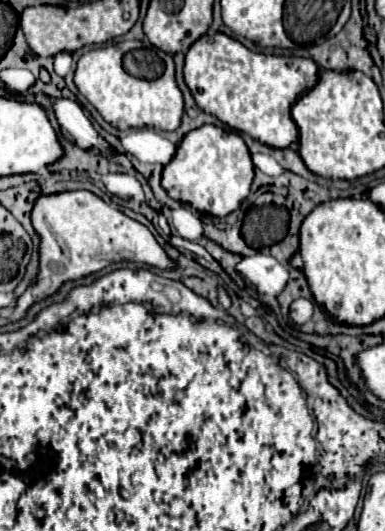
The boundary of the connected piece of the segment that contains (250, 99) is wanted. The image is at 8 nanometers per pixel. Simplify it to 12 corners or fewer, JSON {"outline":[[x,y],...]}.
{"outline":[[199,37],[183,73],[199,109],[279,149],[311,59]]}

